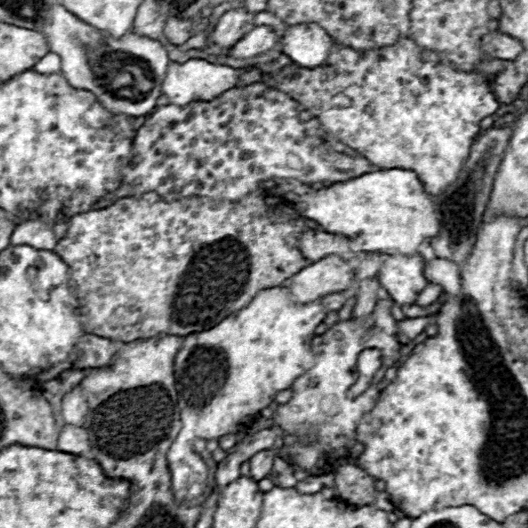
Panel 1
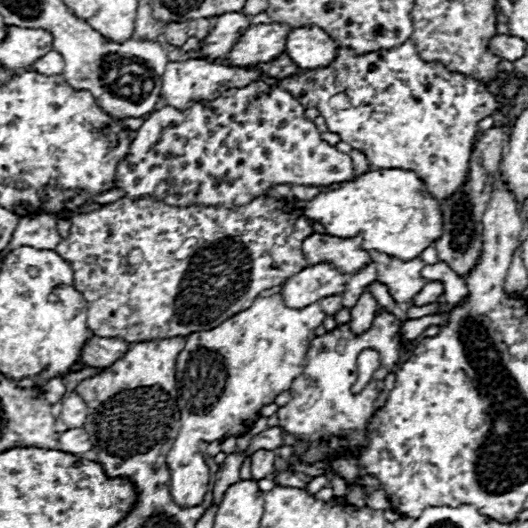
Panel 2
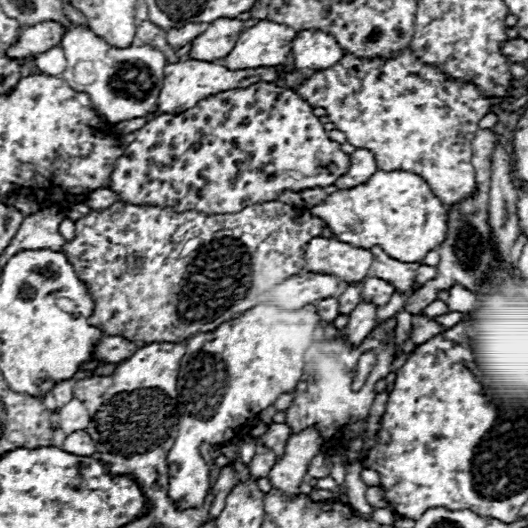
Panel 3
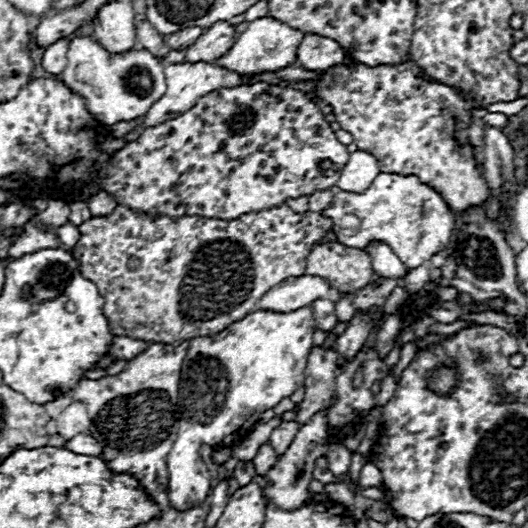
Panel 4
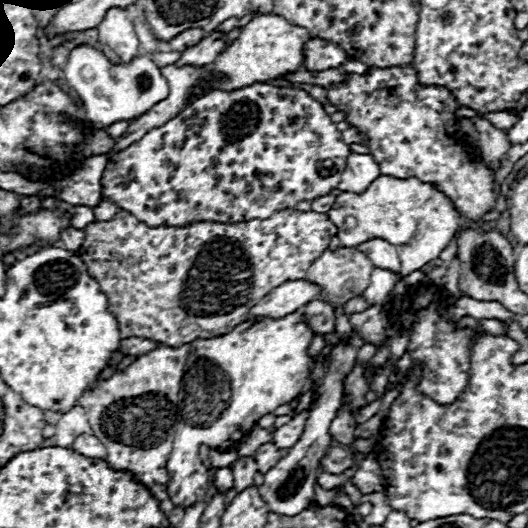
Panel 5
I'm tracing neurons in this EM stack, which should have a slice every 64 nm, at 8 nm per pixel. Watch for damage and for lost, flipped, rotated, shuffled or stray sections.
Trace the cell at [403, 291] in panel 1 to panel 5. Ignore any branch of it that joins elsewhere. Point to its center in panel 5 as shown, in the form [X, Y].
[381, 254]

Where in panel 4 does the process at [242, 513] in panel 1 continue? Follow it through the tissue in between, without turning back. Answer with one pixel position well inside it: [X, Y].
[241, 523]

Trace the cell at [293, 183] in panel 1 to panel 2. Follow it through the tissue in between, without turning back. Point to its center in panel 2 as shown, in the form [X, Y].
[304, 193]

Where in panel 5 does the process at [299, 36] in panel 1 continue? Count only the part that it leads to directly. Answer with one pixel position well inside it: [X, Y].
[320, 56]

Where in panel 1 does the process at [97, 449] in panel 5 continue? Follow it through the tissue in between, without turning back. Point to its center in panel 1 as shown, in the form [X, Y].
[73, 440]

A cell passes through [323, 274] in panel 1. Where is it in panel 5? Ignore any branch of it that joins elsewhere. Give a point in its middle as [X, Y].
[286, 300]

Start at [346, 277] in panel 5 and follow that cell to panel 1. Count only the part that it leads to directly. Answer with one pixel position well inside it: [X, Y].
[314, 244]

